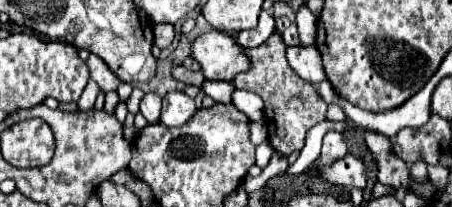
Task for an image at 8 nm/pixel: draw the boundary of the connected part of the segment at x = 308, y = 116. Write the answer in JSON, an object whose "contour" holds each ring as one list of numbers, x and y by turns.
{"contour":[[279,32,271,34,267,42,263,42,257,48,249,48,247,56,251,60,251,70,235,76,235,86,239,90,249,90,255,92,263,98,265,102,265,124,269,128,269,142,271,146,283,154,289,156,295,150,301,150,305,146,305,136,307,132,317,124,325,120,327,114,327,104,315,96,315,86,307,84,303,78,295,76,295,70,289,68,287,58,285,58,285,44]]}

